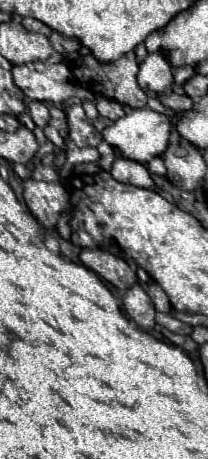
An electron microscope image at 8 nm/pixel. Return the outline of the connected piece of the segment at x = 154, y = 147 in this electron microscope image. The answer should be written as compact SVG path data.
M134 109L104 129L104 139L126 157L148 163L166 150L173 125L164 113Z

